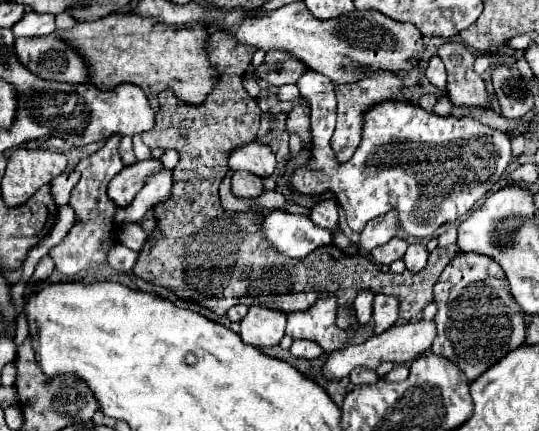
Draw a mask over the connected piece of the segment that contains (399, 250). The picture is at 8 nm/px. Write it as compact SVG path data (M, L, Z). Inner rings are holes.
M392 237L386 245L376 247L376 249L372 251L372 259L374 259L376 263L380 263L380 265L390 265L392 261L398 261L398 259L404 257L406 247L408 247L408 243L406 243L404 239Z

